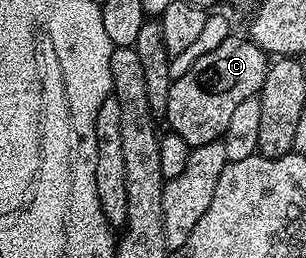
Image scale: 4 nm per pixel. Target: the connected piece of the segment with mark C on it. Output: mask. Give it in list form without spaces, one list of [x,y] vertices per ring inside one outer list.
[[[232,37],[221,41],[221,45],[205,53],[205,57],[197,57],[185,77],[171,80],[165,116],[165,122],[171,126],[168,128],[192,149],[222,140],[223,130],[229,125],[237,105],[256,98],[263,88],[268,66],[267,52],[252,43],[250,38]]]

